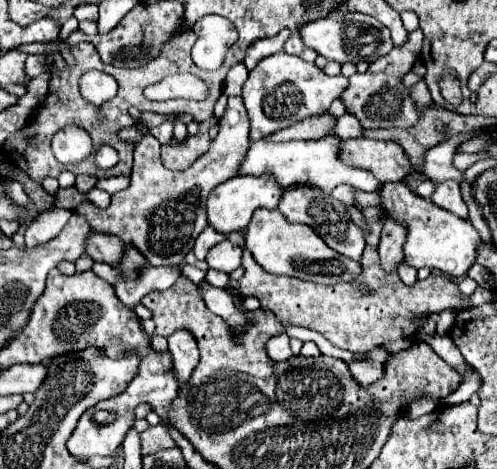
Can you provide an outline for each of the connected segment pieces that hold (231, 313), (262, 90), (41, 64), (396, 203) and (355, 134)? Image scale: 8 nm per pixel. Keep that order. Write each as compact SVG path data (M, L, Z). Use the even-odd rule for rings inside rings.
M202 281L202 283L198 283L198 293L200 293L200 297L204 299L206 307L208 307L212 313L216 313L216 315L220 315L222 319L226 319L226 323L228 323L232 329L240 331L240 329L244 327L244 317L242 317L242 313L238 313L238 309L234 307L232 293L230 293L228 289L218 289L218 287L212 287L210 283Z
M284 51L262 59L248 75L242 87L242 99L250 117L250 141L260 141L272 133L298 123L310 115L328 111L332 101L346 89L348 79L344 75L330 77L314 63L306 63L296 55Z
M28 55L26 59L26 75L28 77L38 77L40 73L46 71L46 57L44 55Z
M402 181L384 183L382 185L382 201L380 207L384 215L398 221L406 227L406 243L404 243L404 263L416 269L428 267L438 269L448 277L464 277L470 265L476 259L476 243L480 241L478 231L472 227L468 219L460 219L454 213L434 205L430 199L424 199L412 193Z
M346 113L338 119L334 133L341 139L362 138L364 137L364 127L354 119L354 115Z

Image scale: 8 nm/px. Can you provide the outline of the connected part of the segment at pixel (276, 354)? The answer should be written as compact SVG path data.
M280 333L280 335L270 337L268 343L266 343L266 351L268 351L268 357L272 361L286 361L292 355L288 333Z

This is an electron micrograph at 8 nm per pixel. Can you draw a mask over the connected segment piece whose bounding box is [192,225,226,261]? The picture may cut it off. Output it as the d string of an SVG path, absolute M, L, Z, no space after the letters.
M210 225L198 235L198 239L196 239L196 243L194 243L194 255L196 255L196 259L198 261L202 261L204 257L206 257L206 253L208 253L208 249L212 249L216 243L220 243L220 241L224 241L226 237L222 237L222 233L214 233L214 229L210 229Z

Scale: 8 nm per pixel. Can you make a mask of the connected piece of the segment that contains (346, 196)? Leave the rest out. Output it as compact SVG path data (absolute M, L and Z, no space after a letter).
M338 185L332 189L332 197L342 201L344 205L354 205L354 189L348 185Z

